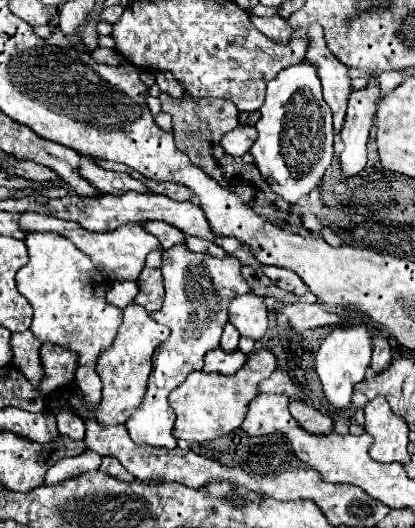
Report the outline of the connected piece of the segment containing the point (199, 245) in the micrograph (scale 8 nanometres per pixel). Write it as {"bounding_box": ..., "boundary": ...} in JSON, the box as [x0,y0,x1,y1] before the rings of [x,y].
{"bounding_box":[184,235,226,257],"boundary":[[[186,235],[186,243],[184,243],[184,245],[186,245],[190,251],[198,251],[198,253],[206,251],[206,253],[218,255],[218,257],[224,257],[224,255],[226,255],[226,253],[222,251],[222,247],[210,243],[210,241],[206,241],[206,239],[194,239],[192,235]]]}

